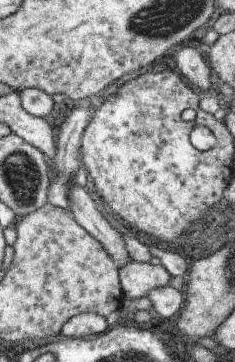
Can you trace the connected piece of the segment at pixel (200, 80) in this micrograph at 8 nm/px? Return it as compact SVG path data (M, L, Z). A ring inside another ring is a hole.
M184 47L176 52L171 52L168 56L174 59L180 74L187 79L187 84L198 90L209 90L215 93L211 68L206 66L202 56L194 48Z

